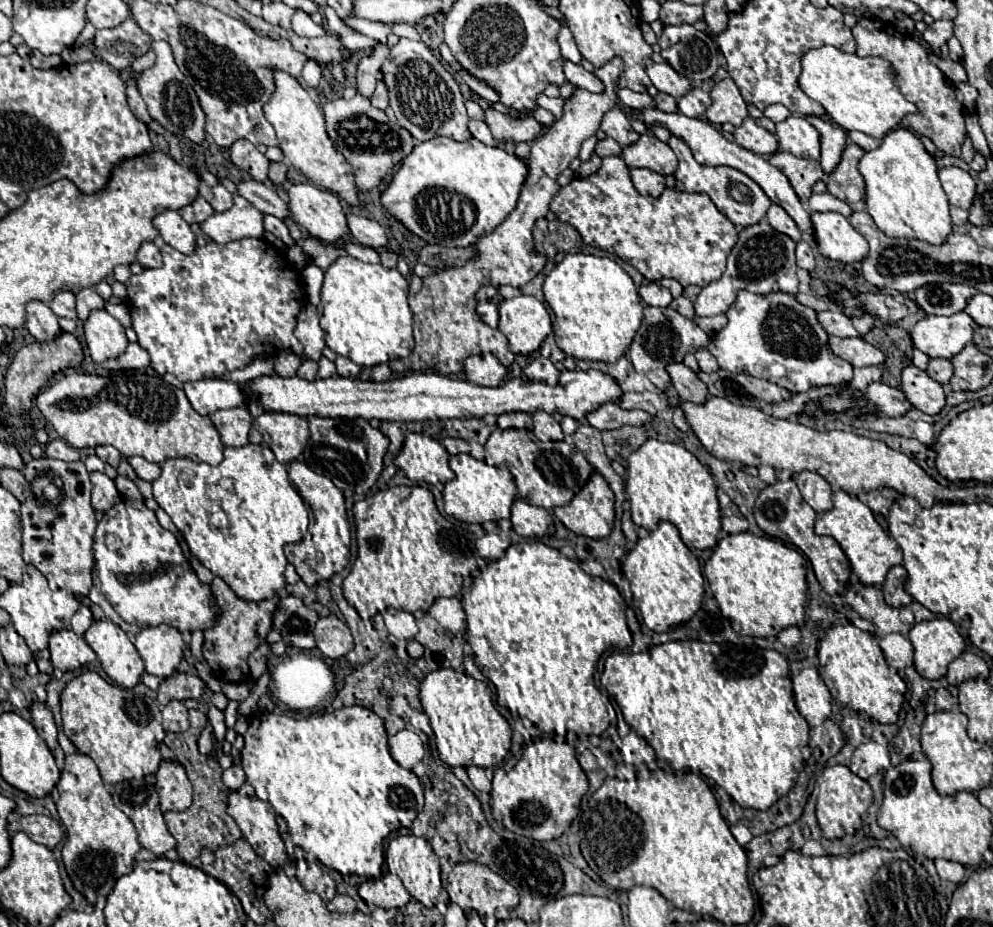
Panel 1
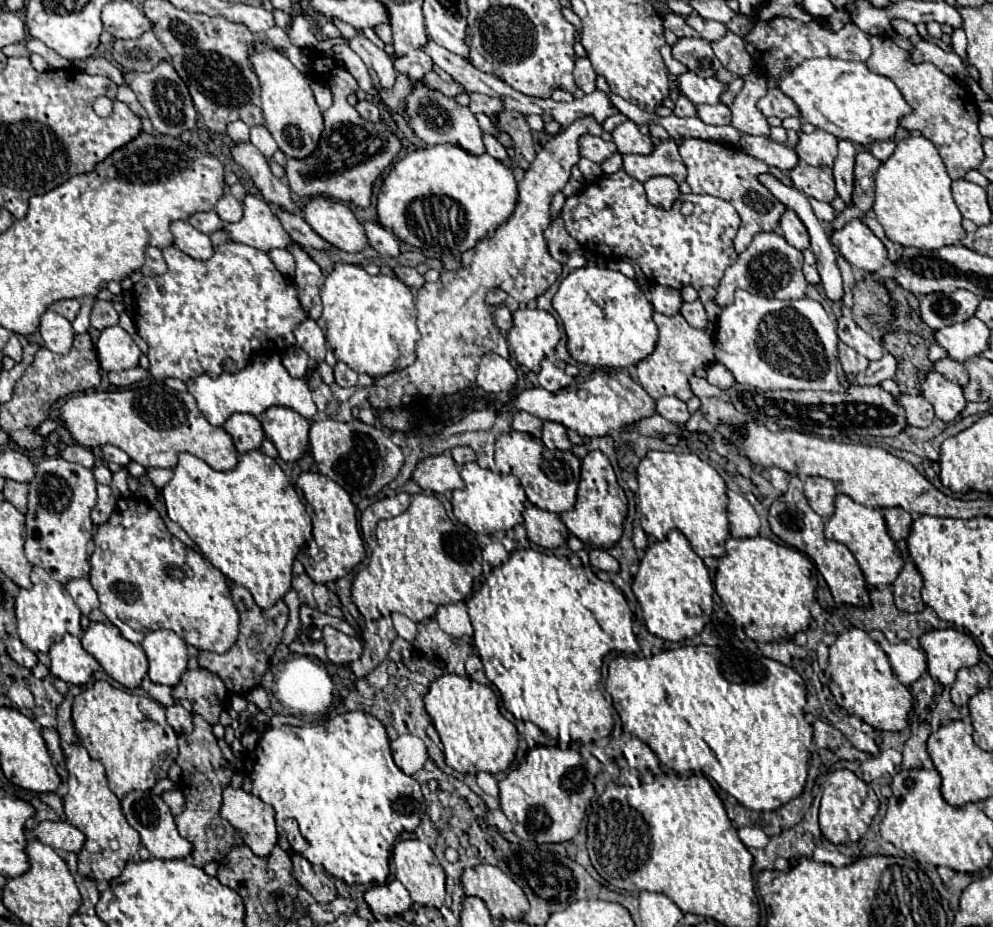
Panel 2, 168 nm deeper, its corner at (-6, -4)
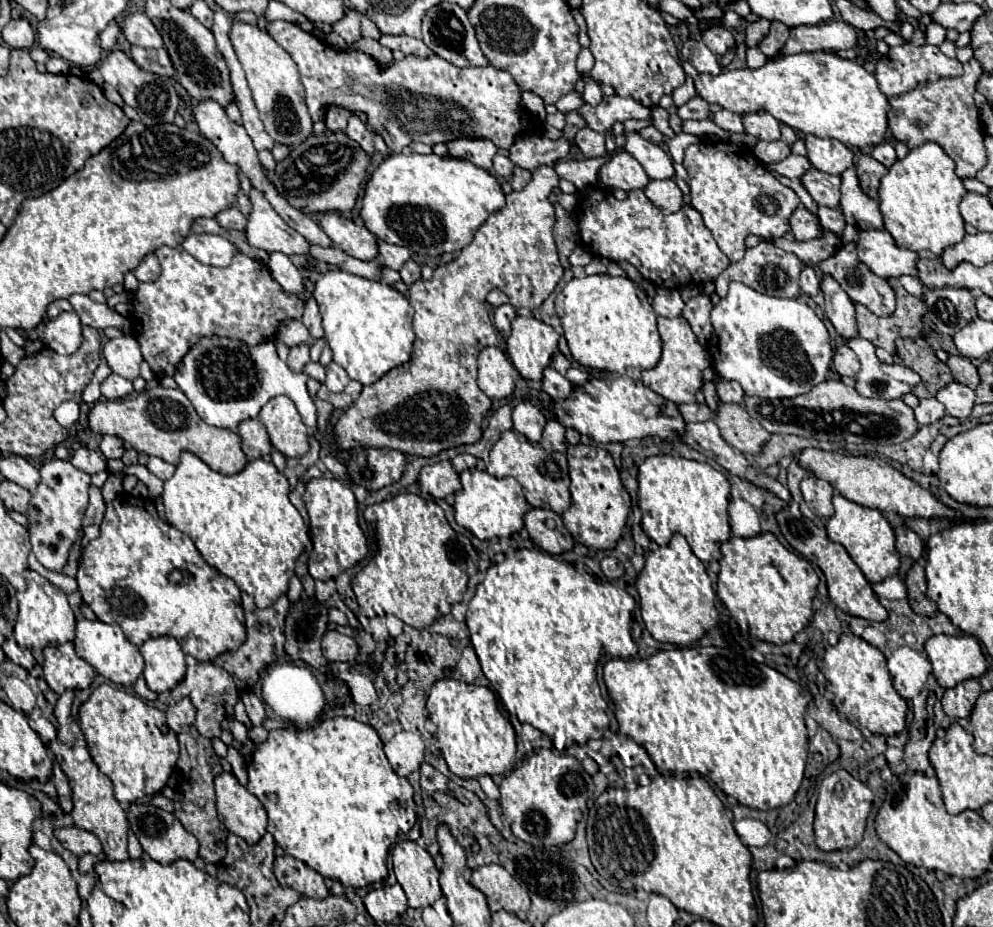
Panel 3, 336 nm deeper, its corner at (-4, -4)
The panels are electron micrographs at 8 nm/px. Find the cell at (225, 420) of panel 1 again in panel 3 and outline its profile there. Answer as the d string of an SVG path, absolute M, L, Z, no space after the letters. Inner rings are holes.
M246 419L244 423L240 423L238 433L242 437L242 451L248 459L260 459L262 455L272 453L268 431L260 419Z

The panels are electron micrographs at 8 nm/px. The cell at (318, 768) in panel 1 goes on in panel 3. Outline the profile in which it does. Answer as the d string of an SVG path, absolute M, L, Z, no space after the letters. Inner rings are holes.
M334 717L328 721L322 721L318 727L308 727L308 729L276 729L270 731L268 739L260 745L256 745L254 755L252 755L252 763L248 765L248 791L254 793L258 797L258 801L264 805L264 809L268 811L268 833L274 835L276 845L280 845L284 849L286 855L292 855L300 861L304 861L308 867L312 867L314 871L318 871L322 877L328 879L338 879L344 887L366 887L372 883L380 883L386 879L388 869L386 869L386 859L388 859L388 851L392 847L392 843L396 843L396 839L402 833L408 833L412 829L412 825L416 823L416 805L414 805L414 791L412 785L408 783L408 779L396 775L382 751L382 741L378 737L378 733L366 725L360 723L356 719L350 717Z

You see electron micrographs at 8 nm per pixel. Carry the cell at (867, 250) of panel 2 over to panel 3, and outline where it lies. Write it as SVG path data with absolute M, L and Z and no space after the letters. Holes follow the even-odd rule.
M860 231L858 259L876 275L888 279L916 275L916 263L920 255L898 247L888 231Z

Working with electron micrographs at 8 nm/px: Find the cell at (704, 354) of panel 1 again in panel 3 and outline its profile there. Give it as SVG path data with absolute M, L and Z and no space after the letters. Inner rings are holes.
M716 377L716 385L718 385L718 397L724 403L744 403L744 391L736 381L720 381L720 377Z

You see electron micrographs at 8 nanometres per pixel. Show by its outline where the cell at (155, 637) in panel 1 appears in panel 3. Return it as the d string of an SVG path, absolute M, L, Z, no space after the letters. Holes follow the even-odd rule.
M174 637L148 639L140 647L140 653L146 661L144 679L150 691L164 693L174 689L182 681L186 673L186 661Z

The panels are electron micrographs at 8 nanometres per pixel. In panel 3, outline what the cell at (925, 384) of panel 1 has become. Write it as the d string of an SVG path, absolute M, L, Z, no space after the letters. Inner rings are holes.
M950 383L948 387L940 389L936 399L940 403L944 403L946 407L946 413L952 415L952 417L958 417L958 419L966 419L970 417L972 413L972 407L974 407L974 391L962 383Z

